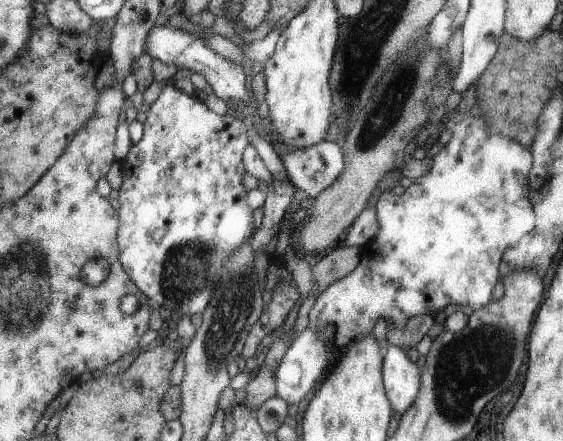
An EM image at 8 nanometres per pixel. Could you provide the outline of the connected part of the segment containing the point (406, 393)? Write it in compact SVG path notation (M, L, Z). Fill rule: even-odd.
M390 344L388 353L384 357L384 387L387 387L388 399L391 400L391 406L394 407L397 417L402 417L412 403L416 401L416 397L420 393L420 369L416 362L410 361L404 348L396 347Z

